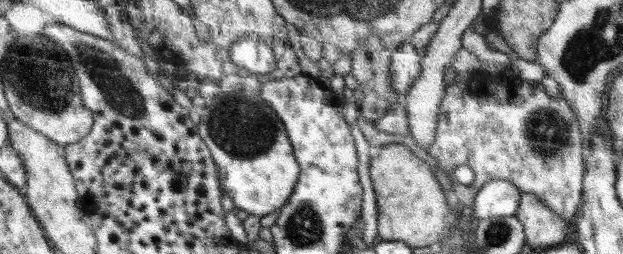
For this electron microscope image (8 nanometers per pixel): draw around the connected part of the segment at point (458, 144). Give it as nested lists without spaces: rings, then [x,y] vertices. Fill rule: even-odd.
[[[511,69],[494,73],[488,70],[475,71],[464,79],[457,79],[446,87],[441,100],[435,139],[429,145],[429,155],[439,169],[451,173],[459,165],[473,169],[475,180],[471,185],[453,185],[453,195],[458,203],[471,206],[480,190],[494,179],[513,181],[521,193],[533,193],[565,221],[575,221],[582,204],[583,135],[579,133],[577,117],[571,103],[557,99],[544,90],[541,83],[521,79]]]

